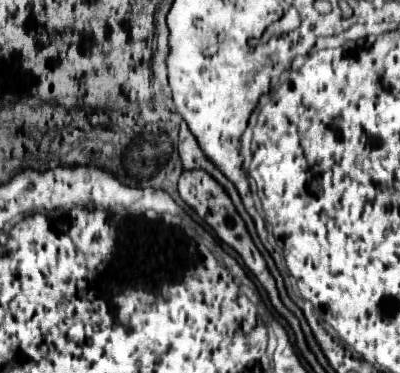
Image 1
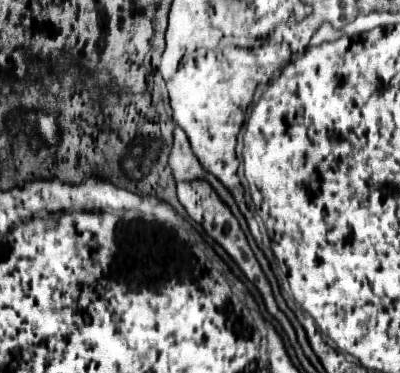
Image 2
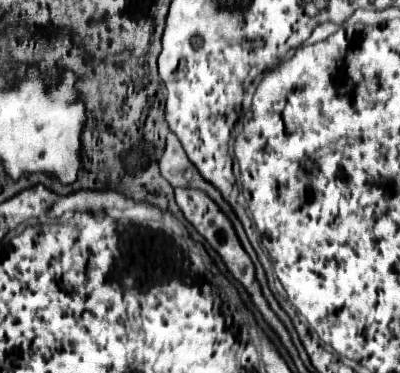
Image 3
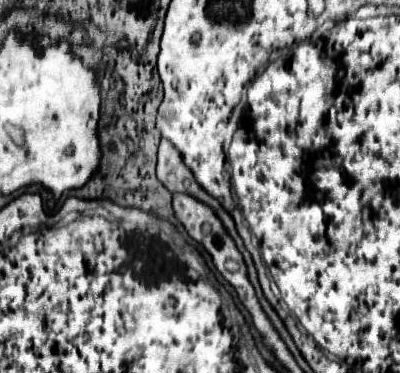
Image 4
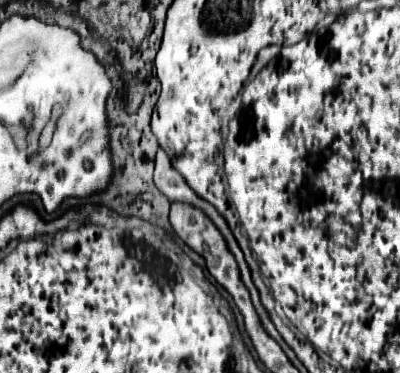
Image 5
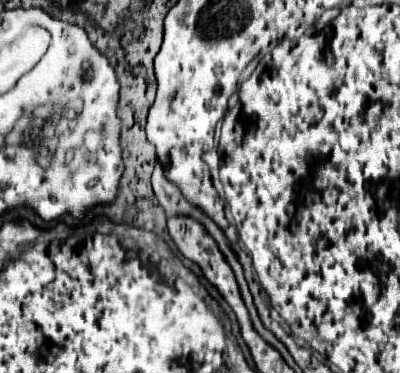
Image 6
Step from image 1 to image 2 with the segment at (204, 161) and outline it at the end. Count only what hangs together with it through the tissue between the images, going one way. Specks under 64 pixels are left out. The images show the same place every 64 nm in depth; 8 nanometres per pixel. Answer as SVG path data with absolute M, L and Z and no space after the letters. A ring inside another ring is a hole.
M176 128L176 132L174 132L170 166L172 166L176 180L194 180L194 178L208 180L208 172L204 172L202 164L198 162L198 158L192 152L192 146L188 144L184 130L180 130L180 128Z

